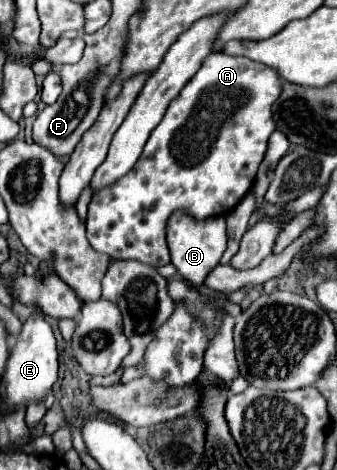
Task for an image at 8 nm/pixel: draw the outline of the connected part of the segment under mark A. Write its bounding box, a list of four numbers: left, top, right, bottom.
[86,52,282,266]

